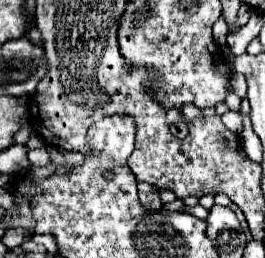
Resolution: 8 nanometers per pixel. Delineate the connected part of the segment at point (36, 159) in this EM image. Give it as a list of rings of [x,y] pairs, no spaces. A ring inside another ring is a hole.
[[[40,147],[40,149],[28,149],[28,161],[30,161],[30,165],[44,167],[44,165],[48,165],[50,157],[48,157],[44,147]]]

